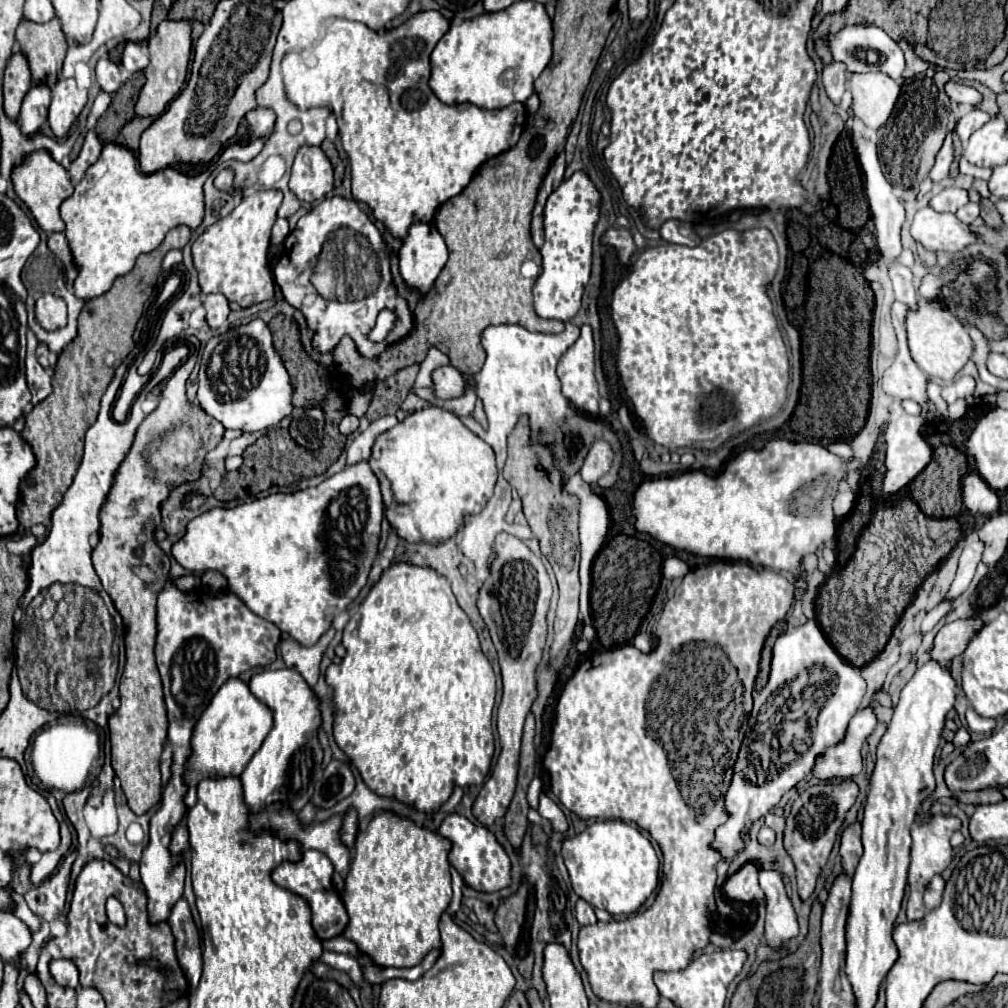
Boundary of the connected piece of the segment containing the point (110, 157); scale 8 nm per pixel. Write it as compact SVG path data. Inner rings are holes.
M107 143L99 161L87 169L83 181L75 185L75 193L61 205L61 219L67 227L65 237L79 267L79 275L73 285L75 295L83 301L89 301L107 293L113 281L121 275L127 275L141 253L151 253L155 247L159 247L159 243L165 239L165 233L169 233L173 227L187 225L189 229L197 229L203 221L203 183L207 181L211 169L215 169L215 163L203 167L199 175L185 175L171 167L145 175L141 173L139 163L129 149Z

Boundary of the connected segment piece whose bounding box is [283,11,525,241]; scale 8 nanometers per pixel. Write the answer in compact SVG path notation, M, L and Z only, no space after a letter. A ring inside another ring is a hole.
M425 11L425 13L417 13L413 15L407 23L403 23L401 27L393 29L393 31L373 31L363 23L357 21L349 21L349 19L329 19L323 37L307 51L291 51L283 57L283 81L285 81L285 95L287 99L299 109L299 111L307 111L313 107L327 107L331 109L331 113L337 117L337 125L339 125L339 137L343 143L343 149L349 157L349 165L351 165L351 187L353 187L353 199L355 201L363 201L369 205L369 209L373 211L373 217L377 221L381 221L387 231L395 237L395 239L405 239L407 231L411 227L411 223L421 221L421 223L431 223L435 217L435 211L439 209L439 205L443 205L447 199L459 195L459 191L463 191L463 187L467 187L467 183L471 181L473 173L479 169L479 165L491 157L497 157L505 151L509 151L511 147L515 147L515 143L519 141L519 135L523 131L525 125L525 105L523 103L513 103L509 107L503 109L495 109L495 111L485 111L479 109L471 103L463 103L463 105L445 105L441 103L433 91L429 89L427 81L429 81L429 55L433 51L433 47L437 45L437 41L449 31L449 21L445 17L441 17L437 11Z

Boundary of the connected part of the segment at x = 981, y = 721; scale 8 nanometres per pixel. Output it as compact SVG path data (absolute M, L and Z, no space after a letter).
M973 707L967 709L967 723L969 723L969 729L973 733L991 733L997 727L995 719L985 719L985 717L977 715Z

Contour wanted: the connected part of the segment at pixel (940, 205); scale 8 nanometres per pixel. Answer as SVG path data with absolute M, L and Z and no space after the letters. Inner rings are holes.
M947 187L941 193L937 193L935 197L931 197L931 201L929 201L929 205L933 209L951 211L951 213L955 213L965 203L969 203L969 193L967 193L967 189L961 189L961 187Z

